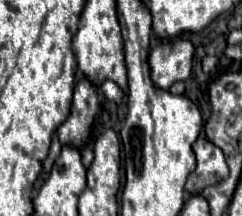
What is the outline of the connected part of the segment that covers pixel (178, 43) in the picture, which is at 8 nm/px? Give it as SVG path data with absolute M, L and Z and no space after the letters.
M169 40L149 52L151 80L159 90L169 90L173 82L187 80L191 74L193 44L189 40Z

